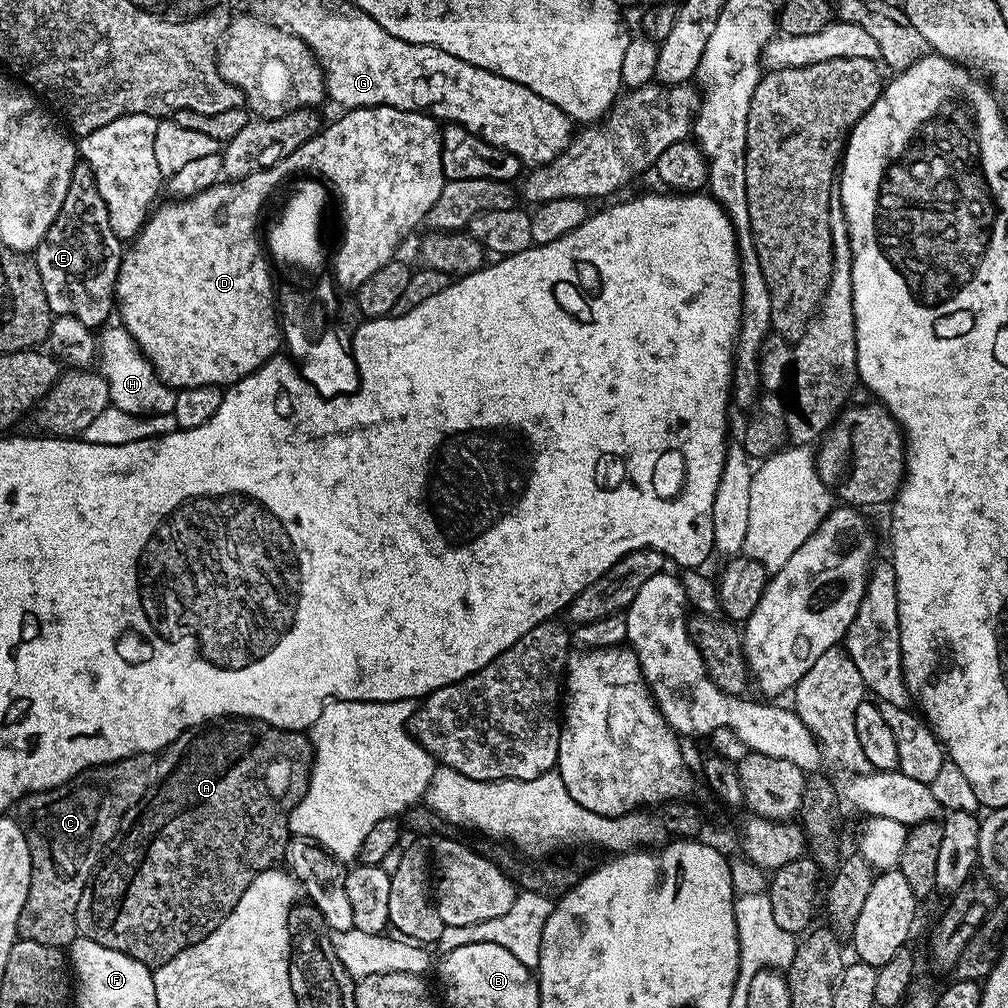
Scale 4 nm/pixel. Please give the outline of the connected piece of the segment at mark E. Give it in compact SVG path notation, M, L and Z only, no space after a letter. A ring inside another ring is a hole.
M77 162L74 166L74 174L70 174L70 190L66 190L66 198L62 202L62 210L58 210L58 218L54 218L50 230L44 235L44 241L37 246L34 253L38 274L42 278L42 286L46 290L46 298L52 296L50 310L53 317L70 315L89 326L104 326L109 323L110 313L108 312L108 304L100 304L100 312L96 312L96 308L92 308L92 304L84 304L84 300L92 300L92 292L88 292L88 280L92 280L92 276L96 276L96 260L84 260L84 252L92 252L92 248L84 248L84 244L90 244L88 240L92 240L92 236L108 236L108 240L112 240L112 235L114 235L114 230L110 230L110 214L106 210L106 202L102 202L102 194L98 194L98 182L94 182L94 170L90 170L88 164ZM68 300L80 300L80 304L84 304L84 308L76 308L76 304L68 304Z

